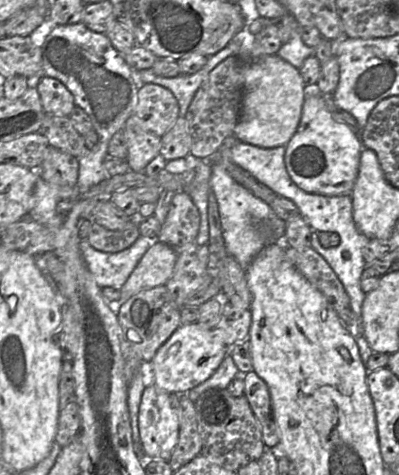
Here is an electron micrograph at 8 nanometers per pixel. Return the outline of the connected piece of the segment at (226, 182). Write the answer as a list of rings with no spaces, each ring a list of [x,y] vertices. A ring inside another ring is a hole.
[[[217,163],[210,164],[211,178],[209,179],[209,183],[218,203],[220,222],[227,252],[246,270],[271,238],[274,237],[277,241],[283,241],[286,222],[277,217],[271,207],[263,200],[257,198],[245,187],[237,183],[222,166]],[[265,221],[273,226],[273,236],[265,234],[262,229],[256,226],[256,223]]]

